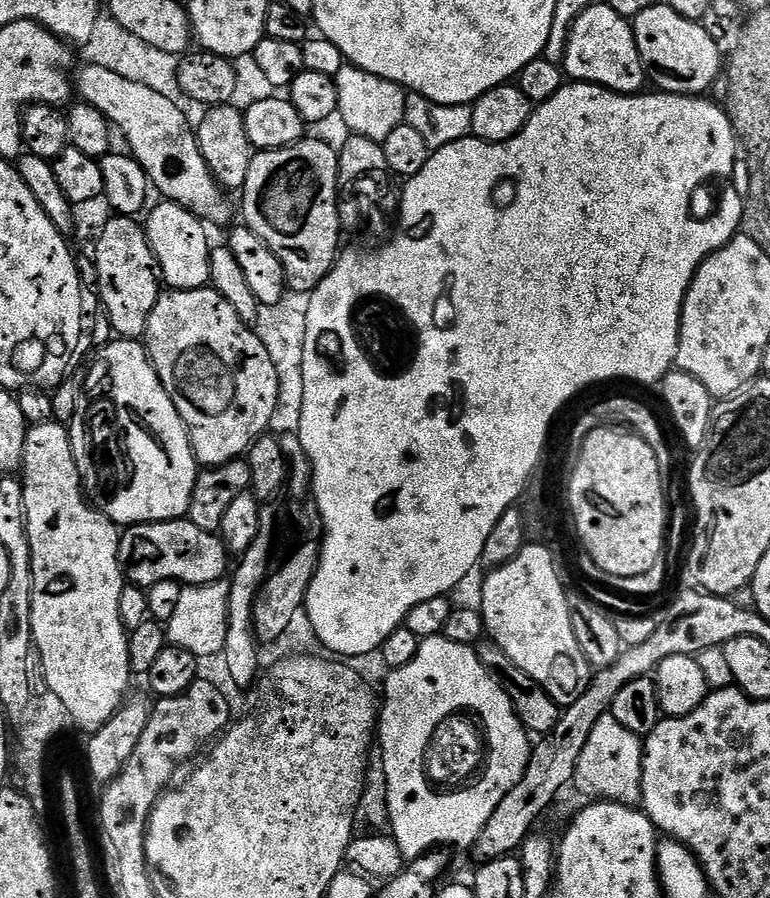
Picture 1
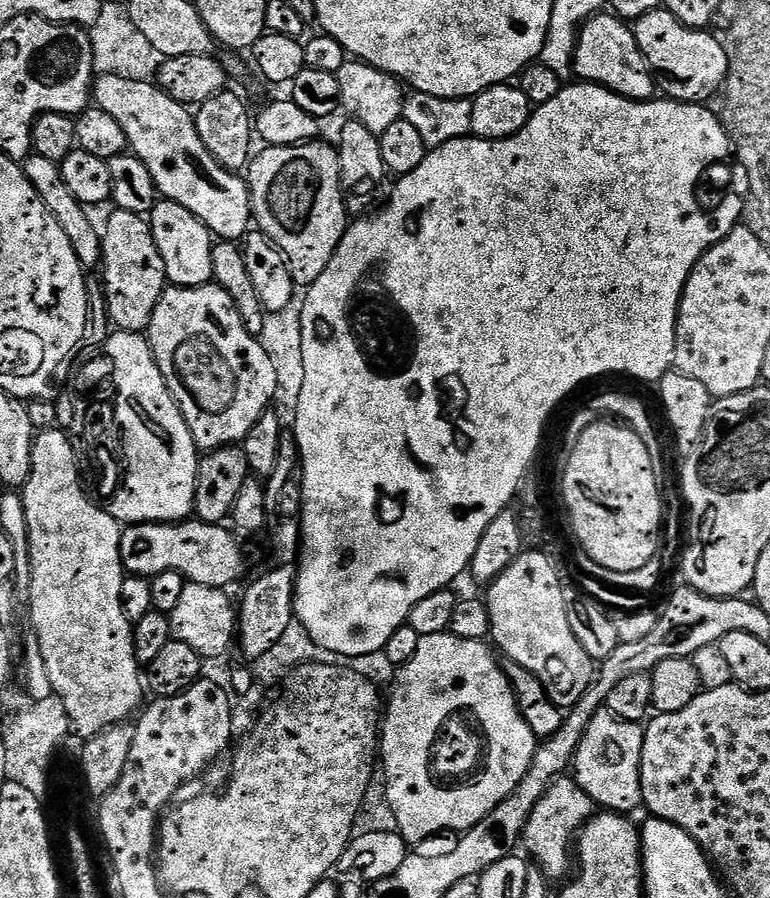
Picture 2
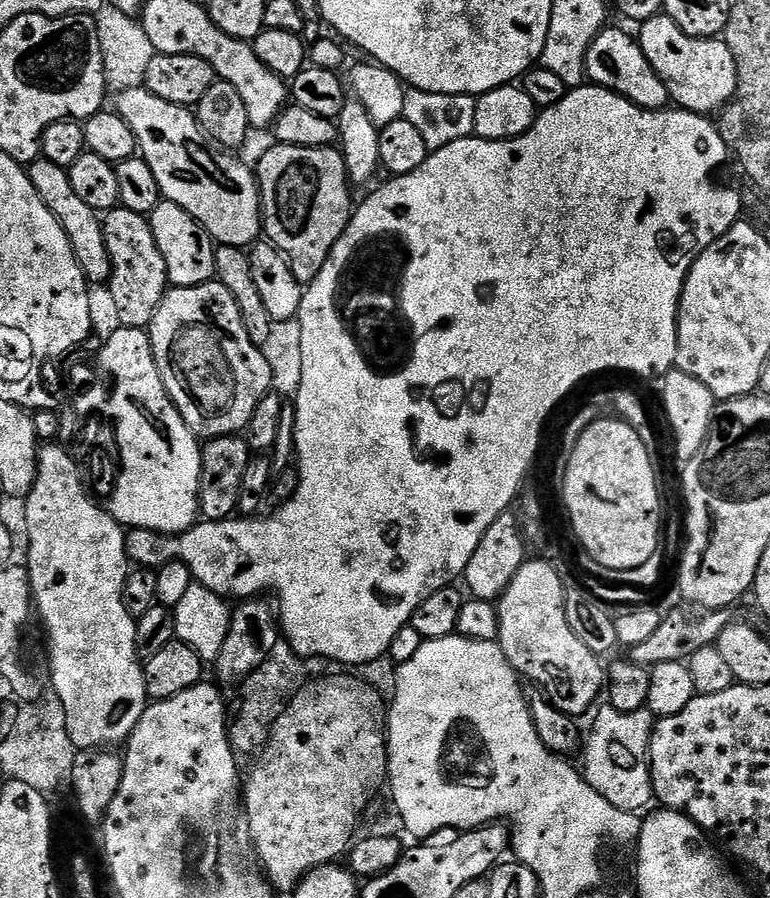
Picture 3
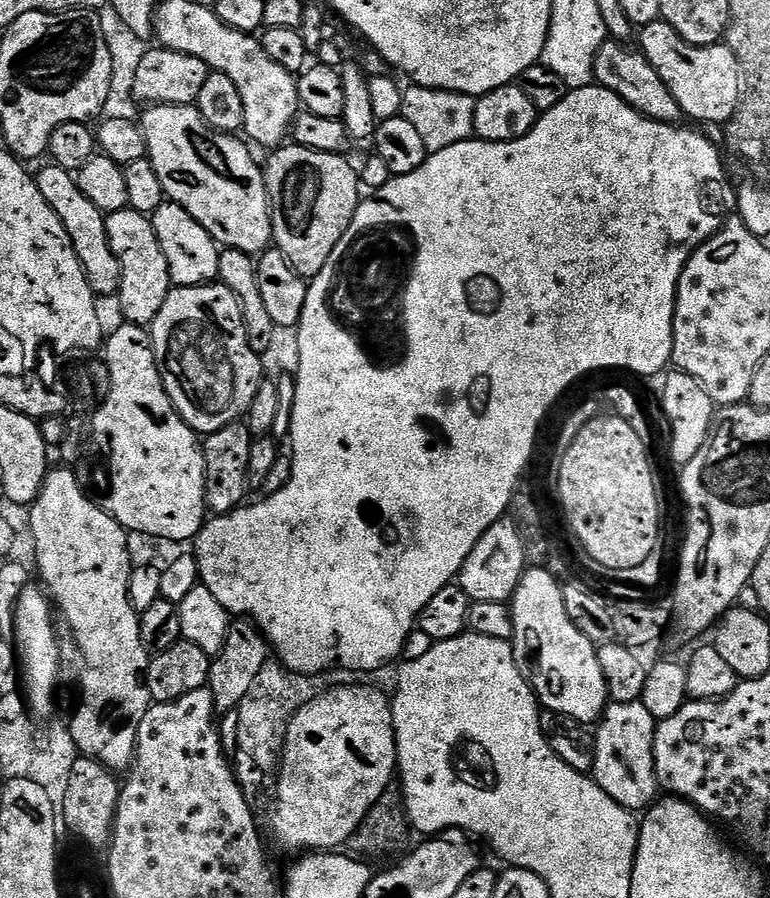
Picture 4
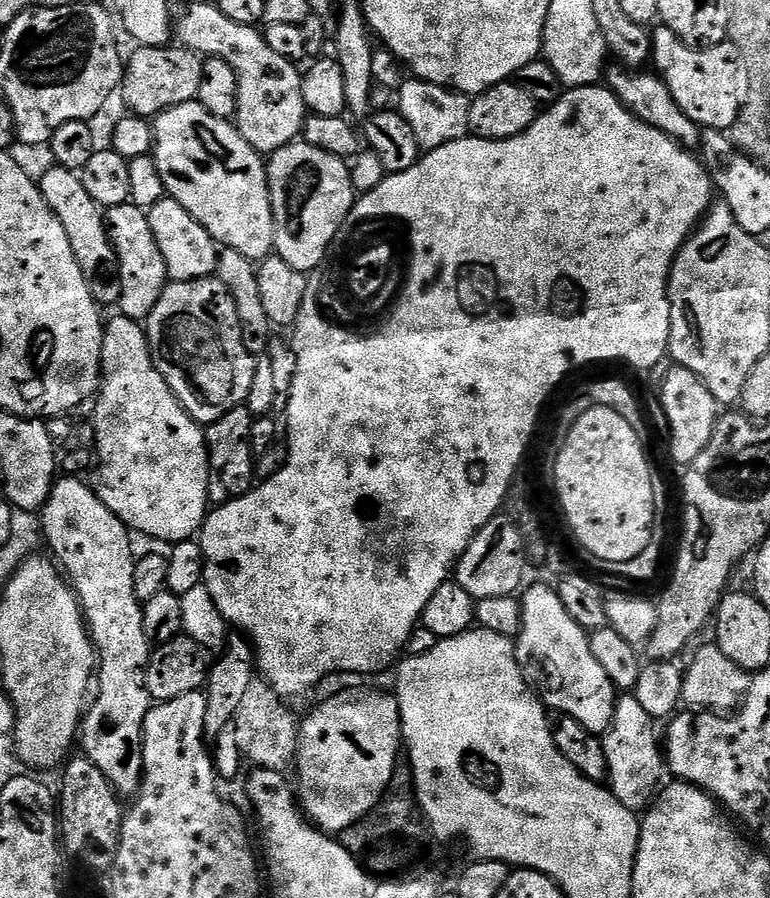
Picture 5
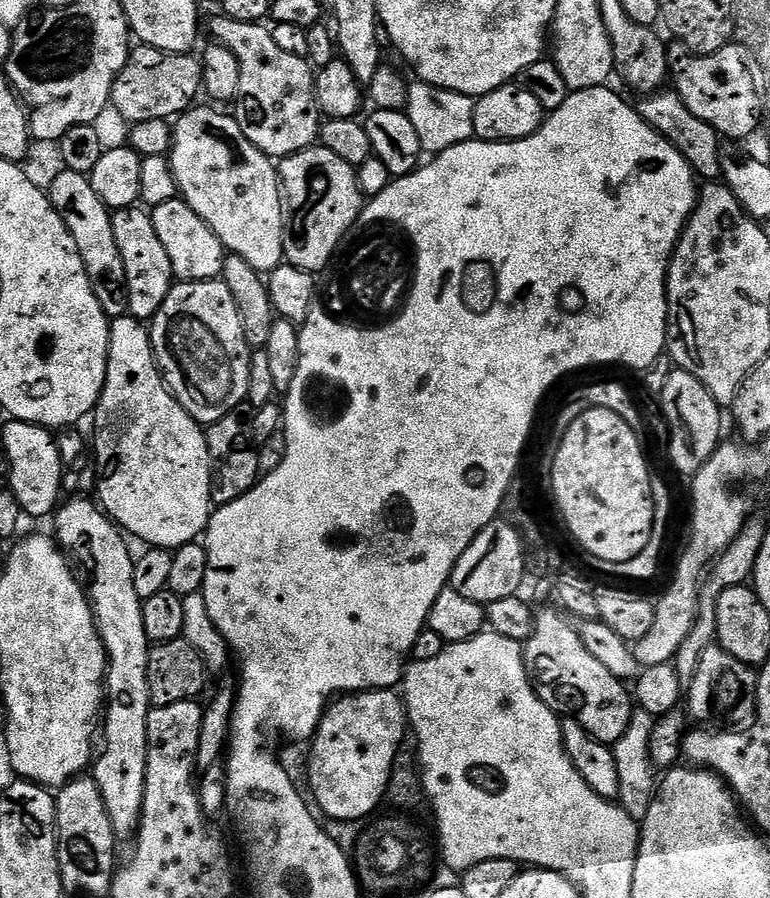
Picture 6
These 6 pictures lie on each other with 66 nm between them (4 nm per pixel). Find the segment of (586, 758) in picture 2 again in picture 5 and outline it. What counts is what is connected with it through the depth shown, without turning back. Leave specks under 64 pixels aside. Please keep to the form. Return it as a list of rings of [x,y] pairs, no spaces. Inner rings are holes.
[[[624,694],[616,701],[612,725],[603,733],[602,743],[608,767],[607,787],[631,812],[639,813],[651,805],[661,787],[660,775],[665,775],[666,760],[662,755],[662,740],[656,737],[657,721],[638,703],[635,694]]]

